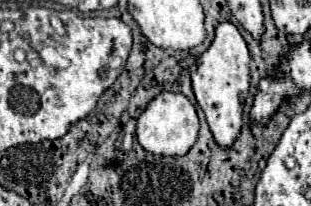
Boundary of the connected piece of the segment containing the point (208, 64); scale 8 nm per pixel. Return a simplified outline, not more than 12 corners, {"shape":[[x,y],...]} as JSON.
{"shape":[[221,22],[191,66],[197,104],[217,144],[241,130],[247,44]]}

